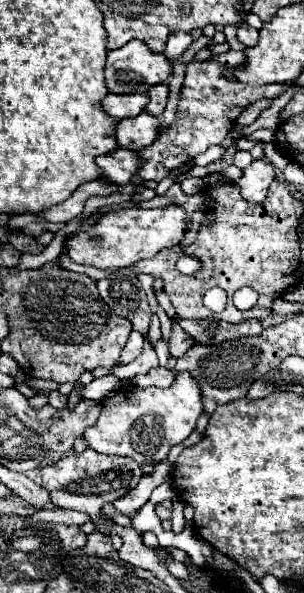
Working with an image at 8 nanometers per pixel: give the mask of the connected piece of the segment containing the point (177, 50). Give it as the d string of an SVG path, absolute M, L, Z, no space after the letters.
M177 31L177 33L171 33L169 35L169 41L167 41L167 47L165 47L165 55L173 61L177 57L181 57L181 53L193 43L193 37L191 33L183 33L183 31Z

